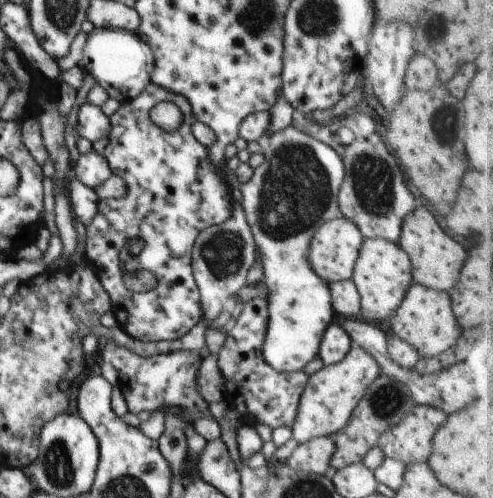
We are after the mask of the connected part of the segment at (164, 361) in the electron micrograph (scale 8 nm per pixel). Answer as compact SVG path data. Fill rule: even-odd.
M112 339L103 340L101 349L103 360L118 370L118 385L125 396L127 410L132 414L138 416L140 412L152 412L170 407L200 413L208 409L209 403L198 392L198 382L196 382L198 369L203 361L198 351L178 350L146 358L146 356L134 354L126 346L118 346Z

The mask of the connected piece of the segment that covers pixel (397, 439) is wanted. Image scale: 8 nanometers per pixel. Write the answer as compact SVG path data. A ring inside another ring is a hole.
M417 404L396 426L380 436L377 447L386 457L405 465L427 463L432 454L434 434L444 420L446 414L442 410Z

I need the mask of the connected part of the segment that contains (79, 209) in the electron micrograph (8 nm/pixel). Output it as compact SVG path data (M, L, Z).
M71 174L67 181L67 196L69 197L72 212L84 226L92 222L98 212L98 194L92 188L84 186L80 180Z

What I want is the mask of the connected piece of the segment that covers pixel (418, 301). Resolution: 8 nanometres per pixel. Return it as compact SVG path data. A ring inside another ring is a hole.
M414 282L406 291L402 304L398 305L398 310L394 311L390 328L400 340L415 348L421 358L436 358L444 354L456 344L463 333L463 328L458 324L452 310L450 293L426 288Z

